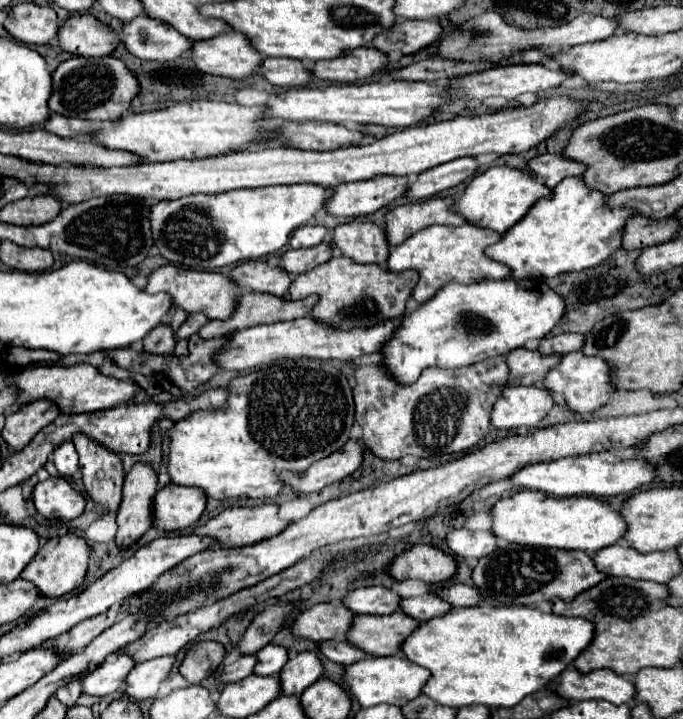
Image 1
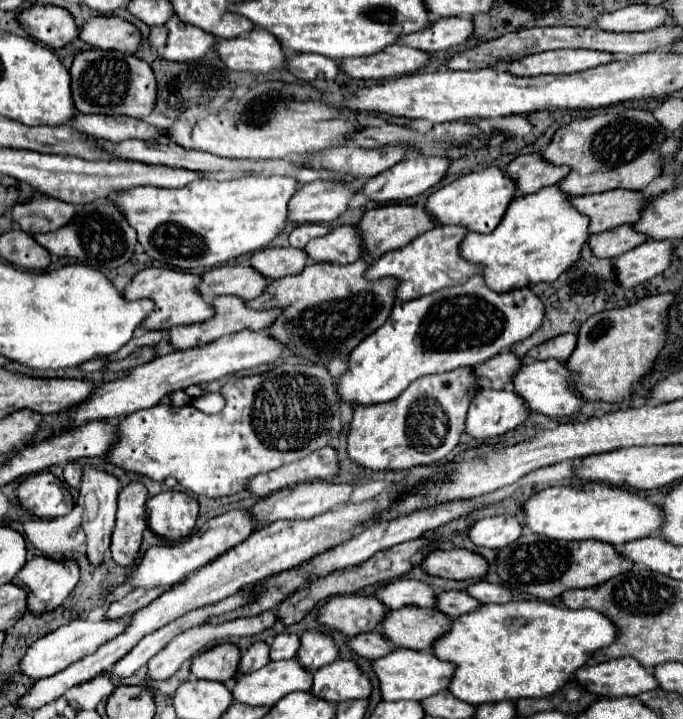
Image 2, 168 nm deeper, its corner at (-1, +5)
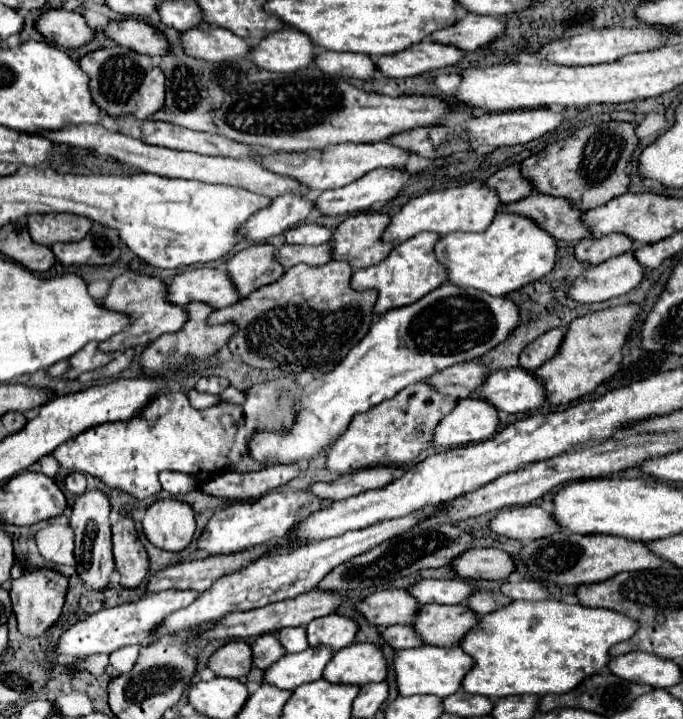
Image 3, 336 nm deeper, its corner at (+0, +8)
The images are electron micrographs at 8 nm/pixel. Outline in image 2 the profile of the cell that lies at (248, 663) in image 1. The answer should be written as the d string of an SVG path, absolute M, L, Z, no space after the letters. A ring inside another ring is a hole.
M253 643L247 653L241 657L241 663L239 663L239 673L251 673L255 669L261 669L269 663L269 645L267 643Z

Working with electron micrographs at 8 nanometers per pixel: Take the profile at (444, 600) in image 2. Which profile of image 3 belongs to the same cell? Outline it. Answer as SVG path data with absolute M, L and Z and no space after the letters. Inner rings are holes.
M480 590L472 592L472 594L466 598L466 606L468 606L472 612L476 612L478 616L488 614L488 612L492 612L492 610L498 610L500 606L504 606L504 604L508 604L508 602L510 602L510 598L508 598L508 596L502 596L500 592L480 592Z

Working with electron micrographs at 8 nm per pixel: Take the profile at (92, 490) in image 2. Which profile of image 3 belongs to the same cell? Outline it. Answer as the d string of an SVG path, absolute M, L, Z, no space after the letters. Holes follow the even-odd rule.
M86 490L82 496L76 498L72 506L70 526L76 534L76 562L78 562L78 574L82 580L92 586L94 590L104 590L112 578L114 570L114 558L112 558L112 532L110 532L110 502L108 496L102 490Z

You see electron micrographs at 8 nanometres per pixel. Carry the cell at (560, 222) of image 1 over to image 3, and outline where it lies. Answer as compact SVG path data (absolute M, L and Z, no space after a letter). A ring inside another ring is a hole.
M510 212L496 214L488 232L452 232L436 244L436 256L448 268L448 280L458 286L470 286L490 296L506 296L526 284L532 284L554 270L556 240L544 228L538 228L528 216Z

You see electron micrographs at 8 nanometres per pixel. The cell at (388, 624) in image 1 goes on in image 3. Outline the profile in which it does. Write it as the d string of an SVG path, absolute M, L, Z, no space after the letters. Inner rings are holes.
M426 604L418 608L412 628L424 644L456 646L464 638L464 634L472 628L474 622L476 614L472 614L464 604L458 606Z

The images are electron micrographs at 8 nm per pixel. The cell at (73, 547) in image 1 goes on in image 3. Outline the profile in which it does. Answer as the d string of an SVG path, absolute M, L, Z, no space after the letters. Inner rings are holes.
M32 568L32 570L26 570L20 578L12 580L10 598L18 620L18 630L26 636L44 634L58 620L66 592L68 592L68 578L50 568Z

